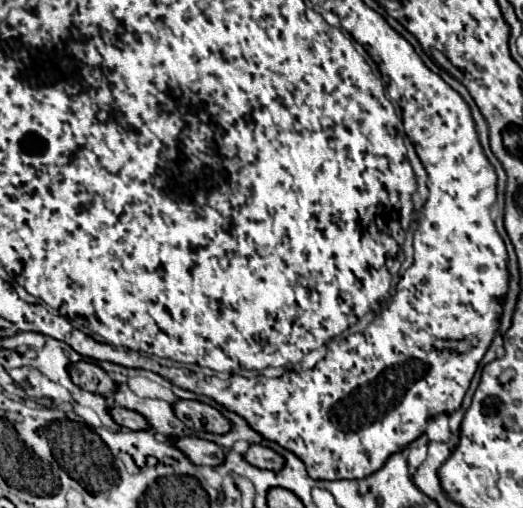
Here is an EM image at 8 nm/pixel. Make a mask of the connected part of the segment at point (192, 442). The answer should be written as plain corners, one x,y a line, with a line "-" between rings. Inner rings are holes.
180,436
180,438
174,438
172,444
178,450
182,450
188,456
188,460
196,466
212,466
214,468
224,462
224,452
214,442
208,442
208,440
196,438
196,436

